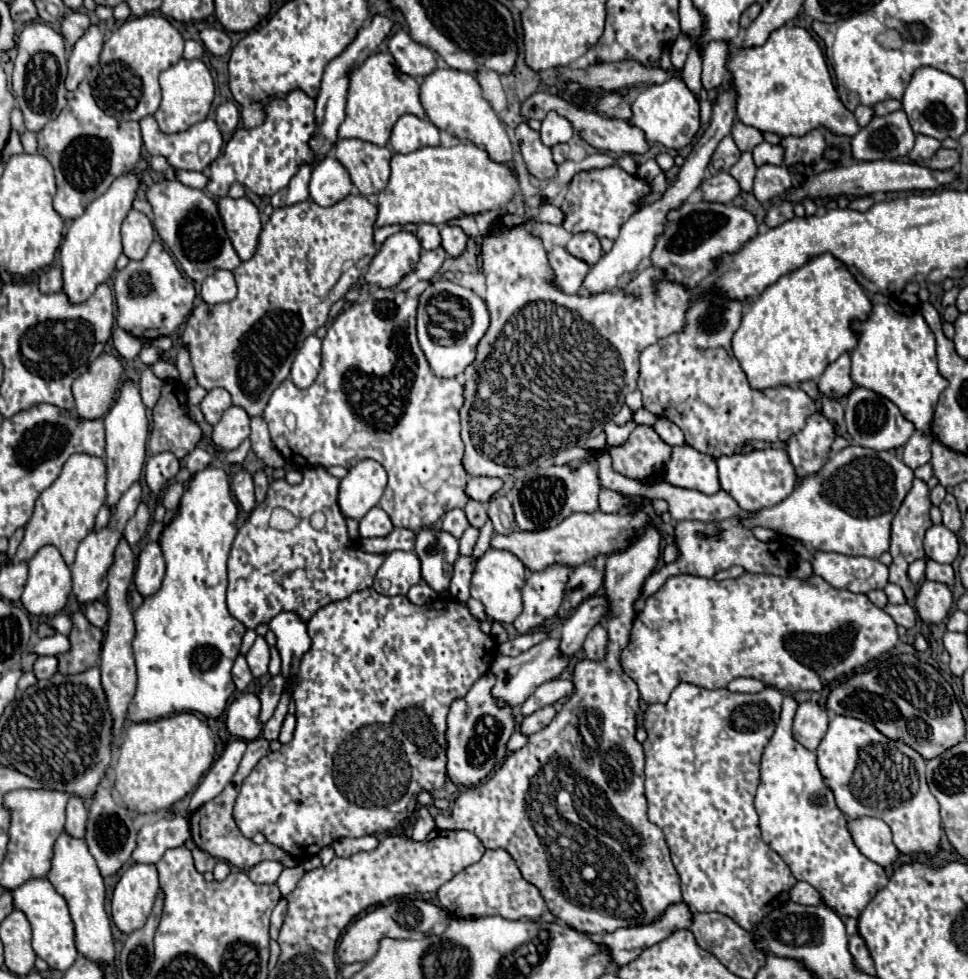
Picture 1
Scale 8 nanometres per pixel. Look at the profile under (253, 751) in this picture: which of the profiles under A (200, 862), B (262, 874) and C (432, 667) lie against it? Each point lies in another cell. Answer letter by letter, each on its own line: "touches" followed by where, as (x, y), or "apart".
A: touches (207, 852)
B: touches (266, 860)
C: touches (237, 795)

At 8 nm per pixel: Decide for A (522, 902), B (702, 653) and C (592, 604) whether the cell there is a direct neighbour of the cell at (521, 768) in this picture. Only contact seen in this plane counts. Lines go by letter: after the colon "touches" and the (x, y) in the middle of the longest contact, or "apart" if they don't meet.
A: touches (521, 873)
B: touches (620, 658)
C: touches (607, 608)

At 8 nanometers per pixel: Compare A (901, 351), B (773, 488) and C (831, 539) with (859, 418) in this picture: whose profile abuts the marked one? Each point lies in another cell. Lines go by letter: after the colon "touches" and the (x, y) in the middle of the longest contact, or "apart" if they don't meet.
A: touches (879, 394)
B: apart
C: touches (872, 448)

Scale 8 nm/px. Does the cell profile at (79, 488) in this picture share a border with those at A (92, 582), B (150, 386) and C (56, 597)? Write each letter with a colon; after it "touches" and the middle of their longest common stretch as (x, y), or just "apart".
A: touches (77, 548)
B: apart
C: touches (55, 548)

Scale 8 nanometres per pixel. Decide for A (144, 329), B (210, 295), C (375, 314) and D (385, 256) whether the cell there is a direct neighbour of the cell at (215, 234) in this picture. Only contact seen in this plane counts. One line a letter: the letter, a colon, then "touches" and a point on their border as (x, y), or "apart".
A: touches (175, 260)
B: touches (215, 271)
C: apart
D: apart

